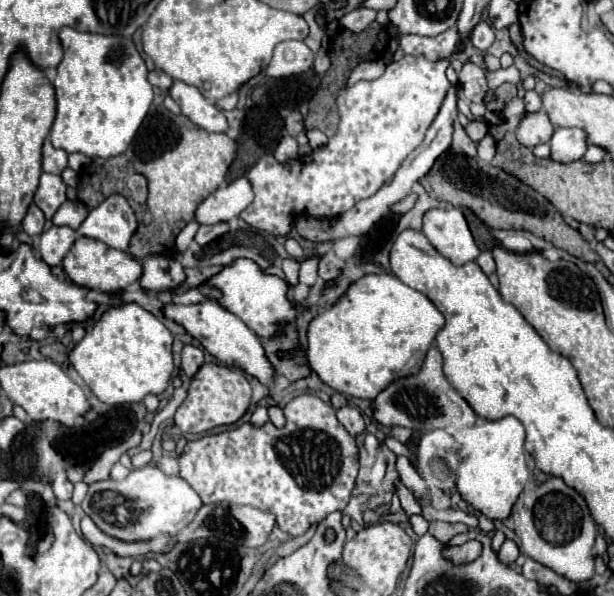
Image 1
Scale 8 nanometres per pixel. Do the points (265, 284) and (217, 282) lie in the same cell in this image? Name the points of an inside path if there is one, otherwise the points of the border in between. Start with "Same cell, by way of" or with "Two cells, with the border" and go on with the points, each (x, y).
Same cell, by way of (232, 277)

